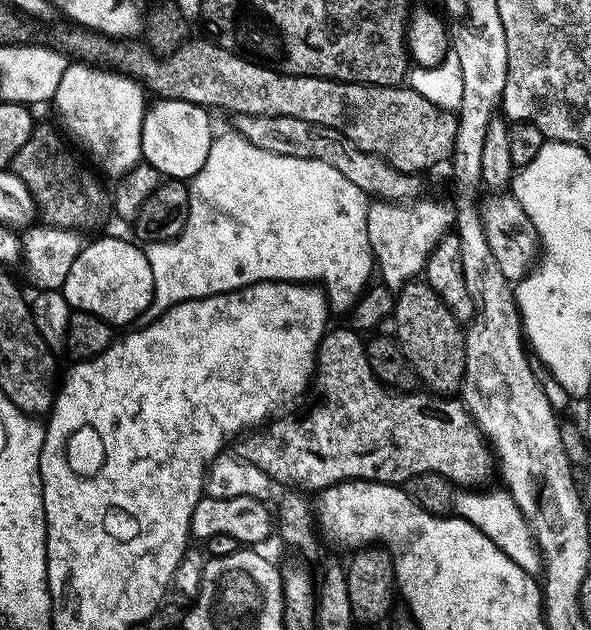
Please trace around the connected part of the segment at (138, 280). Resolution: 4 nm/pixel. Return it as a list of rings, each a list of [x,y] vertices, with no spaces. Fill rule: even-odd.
[[[104,237],[94,242],[89,249],[88,246],[81,248],[70,267],[70,275],[66,275],[62,290],[73,310],[81,309],[90,315],[98,315],[113,327],[131,326],[139,322],[146,307],[150,307],[152,302],[154,271],[150,271],[147,252],[135,240],[132,241]]]

